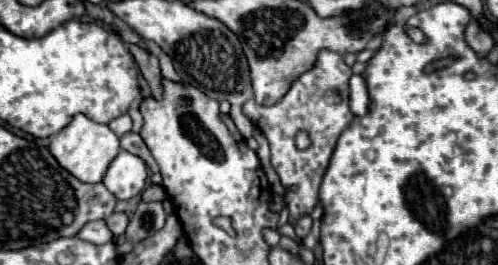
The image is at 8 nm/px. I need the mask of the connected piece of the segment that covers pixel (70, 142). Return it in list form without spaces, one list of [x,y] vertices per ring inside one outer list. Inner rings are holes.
[[[75,114],[75,118],[61,132],[57,132],[49,144],[49,150],[57,158],[57,162],[67,172],[77,176],[81,182],[89,182],[89,184],[103,180],[105,168],[119,154],[119,148],[121,148],[119,138],[113,134],[113,130],[107,124],[93,122],[85,114]]]

